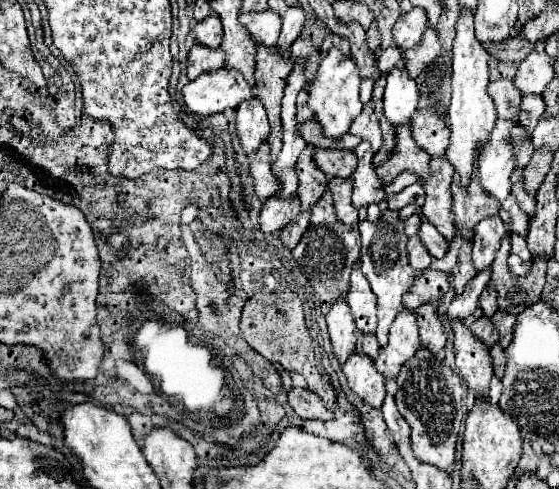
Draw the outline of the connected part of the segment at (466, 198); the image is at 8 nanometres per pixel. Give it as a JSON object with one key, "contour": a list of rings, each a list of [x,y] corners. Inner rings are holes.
{"contour":[[[453,175],[451,183],[453,193],[453,215],[455,227],[459,227],[463,239],[469,239],[475,225],[489,217],[497,215],[501,203],[495,203],[491,195],[483,195],[483,187],[479,187],[479,177],[473,175],[469,187],[459,187],[459,175]]]}

